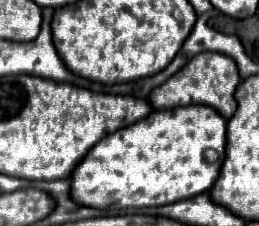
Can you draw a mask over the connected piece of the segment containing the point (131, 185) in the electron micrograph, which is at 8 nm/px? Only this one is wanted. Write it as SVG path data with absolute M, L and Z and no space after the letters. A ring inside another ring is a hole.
M185 105L169 111L151 111L145 119L123 127L107 137L103 137L75 167L71 197L87 207L157 207L175 203L205 191L211 191L225 161L225 145L227 145L227 119L209 105ZM213 149L219 153L215 163L207 163L203 159L203 151Z

